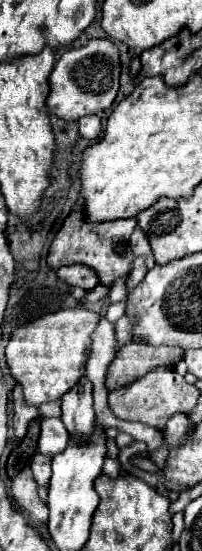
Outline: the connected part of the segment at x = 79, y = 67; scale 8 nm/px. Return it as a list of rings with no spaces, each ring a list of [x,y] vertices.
[[[92,38],[80,48],[70,48],[60,56],[50,74],[50,94],[46,106],[62,120],[80,120],[86,114],[98,114],[112,106],[118,94],[120,50],[108,38]]]

